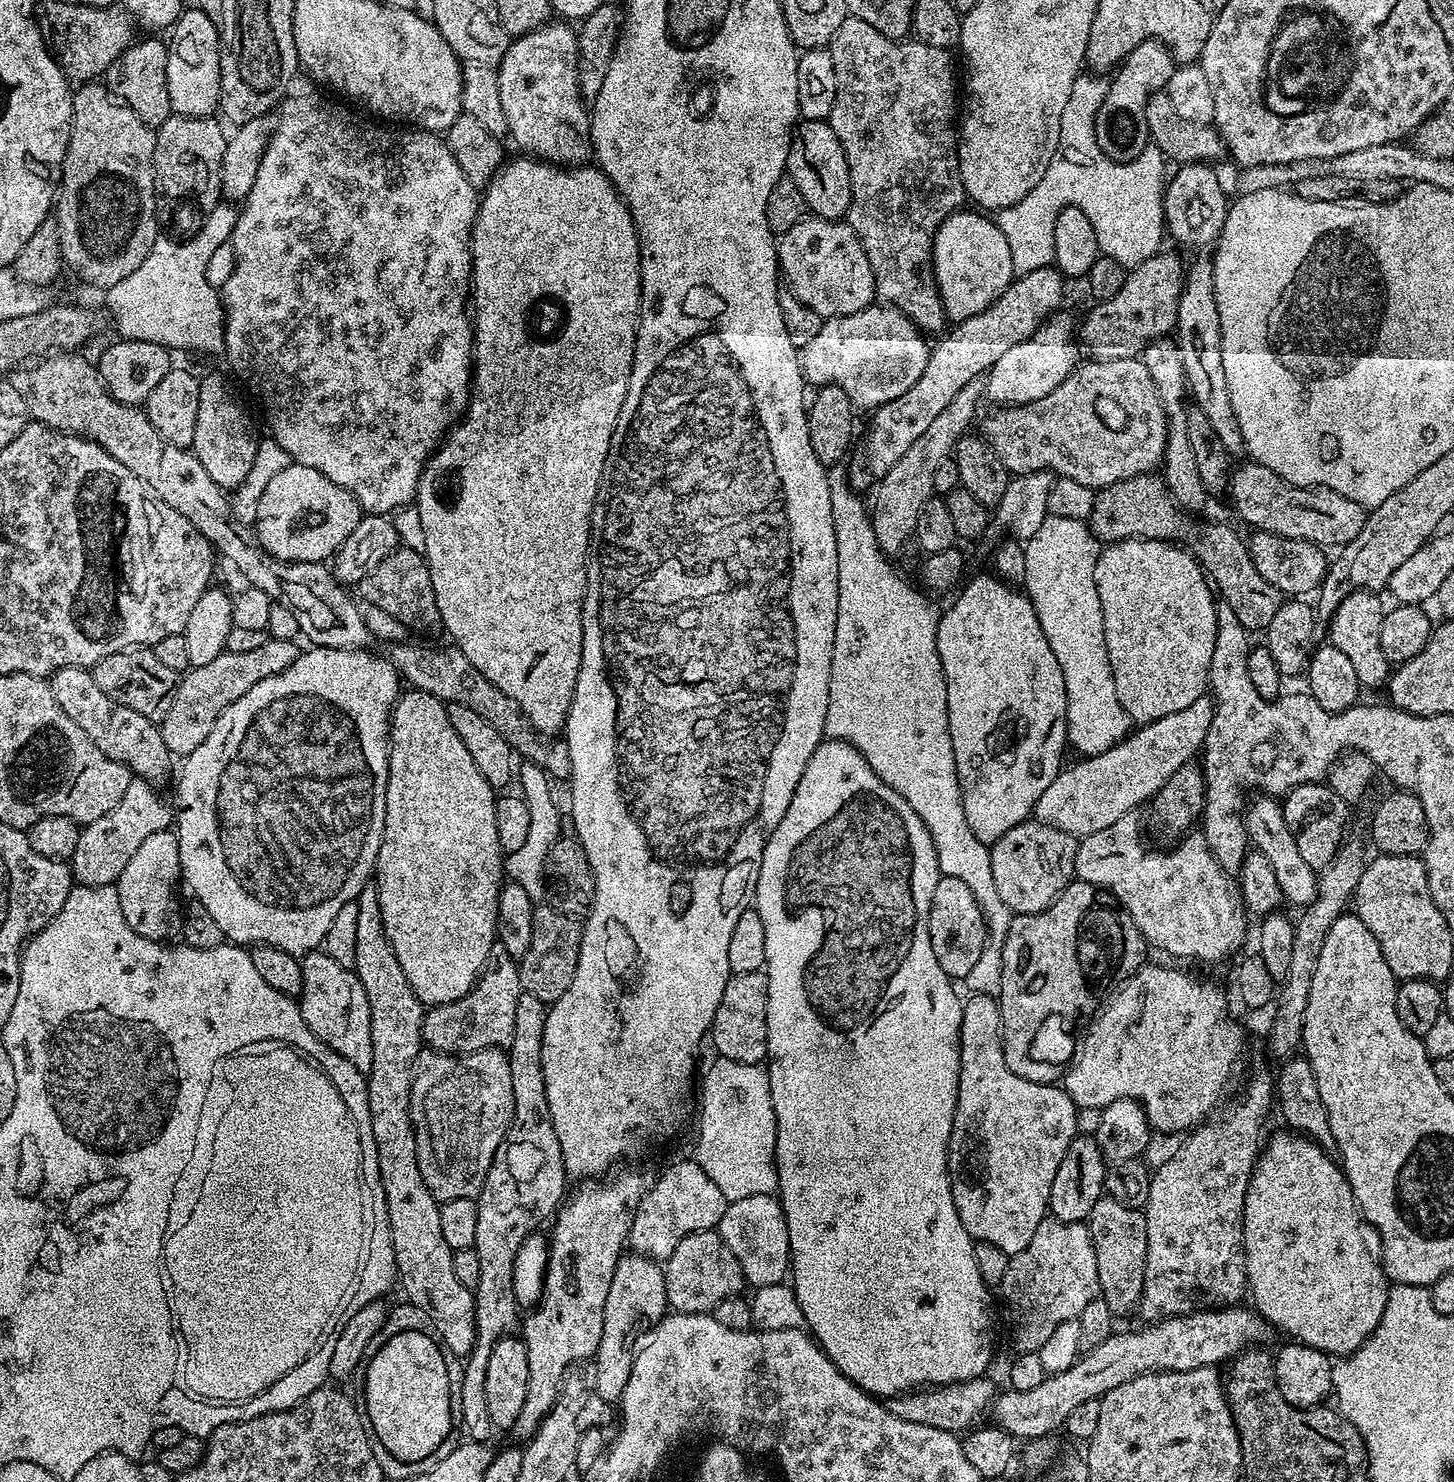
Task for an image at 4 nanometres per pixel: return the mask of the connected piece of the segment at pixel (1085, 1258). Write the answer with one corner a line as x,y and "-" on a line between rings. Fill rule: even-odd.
1045,1218
1034,1230
1030,1246
1009,1256
998,1292
1004,1295
1008,1307
1015,1351
1039,1352
1062,1322
1079,1318
1082,1310
1100,1296
1098,1258
1094,1258
1087,1223
1063,1224
1055,1218

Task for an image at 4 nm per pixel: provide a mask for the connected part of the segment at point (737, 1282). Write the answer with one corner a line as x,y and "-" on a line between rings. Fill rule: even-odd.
709,1230
686,1234
674,1249
674,1254
663,1265
668,1308
677,1312
711,1313
712,1307
724,1298
739,1296
745,1291
746,1281
740,1263
724,1246
719,1231

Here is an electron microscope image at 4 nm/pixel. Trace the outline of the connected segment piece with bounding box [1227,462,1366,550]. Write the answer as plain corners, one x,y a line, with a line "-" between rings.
1255,462
1240,464
1231,469
1227,495
1232,496
1232,508
1249,524
1249,529
1257,532
1269,532
1282,538
1298,538
1311,544
1318,544
1332,550
1337,546
1349,544
1358,538
1358,530
1362,530
1366,519
1366,510
1358,502
1346,498
1346,494
1338,494
1338,490
1329,488
1299,488
1288,484
1274,470

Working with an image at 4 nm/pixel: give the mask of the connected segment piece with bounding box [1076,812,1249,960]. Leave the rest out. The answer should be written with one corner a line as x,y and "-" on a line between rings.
1127,812
1118,818
1118,822
1106,826
1106,830
1083,837
1076,849
1076,876
1111,894
1117,904
1130,914
1145,941
1151,947
1153,944
1158,951
1169,952
1172,956
1185,956
1188,960
1224,960
1234,955
1244,944
1249,917
1233,877
1225,872
1208,849
1203,831
1189,831
1181,839
1185,840
1174,845
1168,854
1155,852
1144,845
1138,817
1136,812

